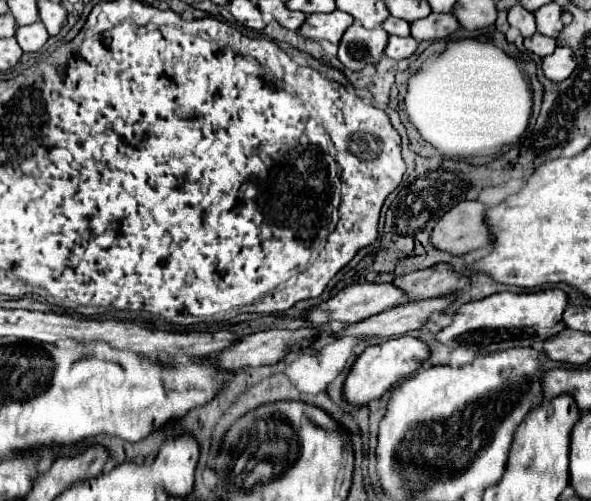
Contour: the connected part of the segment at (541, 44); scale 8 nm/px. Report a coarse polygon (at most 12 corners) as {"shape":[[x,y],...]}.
{"shape":[[542,33],[524,39],[524,47],[538,57],[554,53],[556,39]]}

